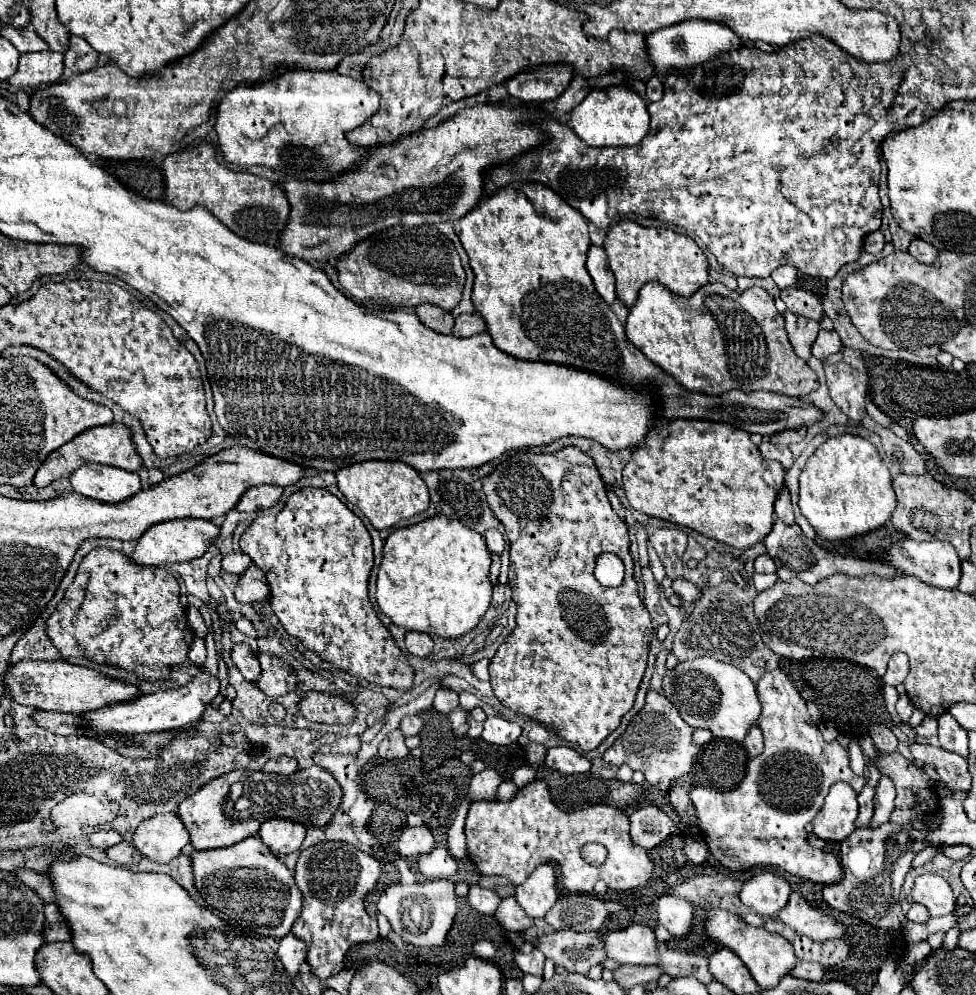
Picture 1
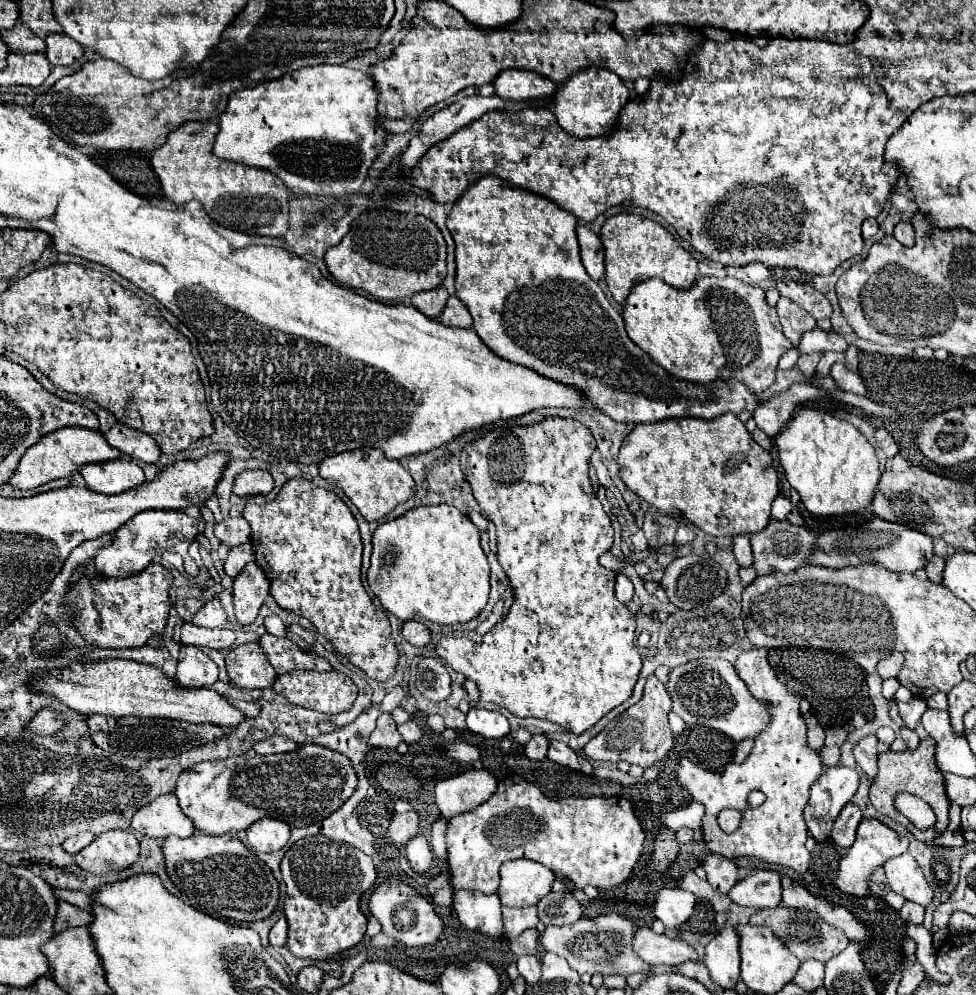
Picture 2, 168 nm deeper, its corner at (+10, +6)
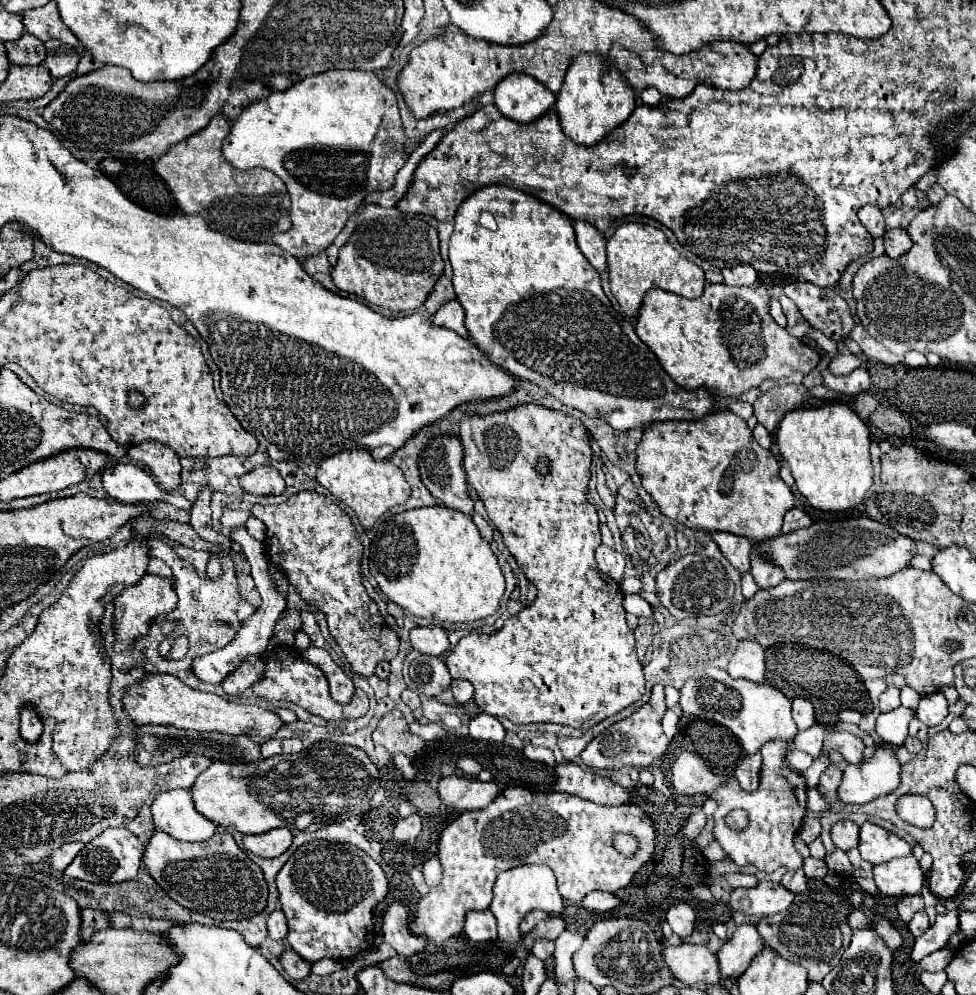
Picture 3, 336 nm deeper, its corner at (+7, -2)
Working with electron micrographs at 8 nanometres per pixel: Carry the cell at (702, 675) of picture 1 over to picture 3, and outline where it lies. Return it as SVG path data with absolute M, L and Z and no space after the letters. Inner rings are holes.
M712 667L704 675L686 679L680 689L680 707L684 717L708 719L726 727L744 747L746 753L756 753L770 739L796 737L796 723L792 718L792 701L776 691L772 685L754 683L746 679L732 679L728 671Z

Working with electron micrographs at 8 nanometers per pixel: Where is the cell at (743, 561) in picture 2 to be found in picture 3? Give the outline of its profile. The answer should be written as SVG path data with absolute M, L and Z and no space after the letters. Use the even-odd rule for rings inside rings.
M712 533L712 537L718 543L718 547L724 553L724 557L740 573L750 571L750 551L752 551L752 543L746 537L732 535L732 533Z

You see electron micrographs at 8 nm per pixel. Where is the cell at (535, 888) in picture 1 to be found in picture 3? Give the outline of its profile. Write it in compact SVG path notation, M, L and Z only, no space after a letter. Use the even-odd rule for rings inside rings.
M522 865L516 869L508 869L498 875L494 883L494 899L492 899L492 913L496 915L498 921L498 933L500 941L504 943L520 943L522 933L518 931L520 921L524 919L526 913L540 909L548 913L560 913L562 911L562 897L556 889L556 877L550 867L544 865Z

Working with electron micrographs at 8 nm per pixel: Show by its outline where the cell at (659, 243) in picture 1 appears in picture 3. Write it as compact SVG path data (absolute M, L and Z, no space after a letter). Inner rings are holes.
M624 223L606 243L610 287L618 305L626 315L638 315L642 297L648 289L660 287L682 297L700 297L704 291L704 271L682 257L666 239L666 235L650 225Z

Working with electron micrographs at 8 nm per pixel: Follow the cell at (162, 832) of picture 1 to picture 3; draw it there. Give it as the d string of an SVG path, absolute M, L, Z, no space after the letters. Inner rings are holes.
M188 789L158 795L152 803L152 821L154 829L166 831L178 841L206 841L216 831L216 825L194 809Z

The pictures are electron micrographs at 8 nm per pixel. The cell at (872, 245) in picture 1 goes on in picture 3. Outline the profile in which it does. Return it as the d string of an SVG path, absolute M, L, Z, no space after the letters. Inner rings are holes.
M872 205L860 209L860 221L862 221L862 225L868 229L868 233L870 233L872 237L882 237L884 231L886 231L884 217L882 217L880 209L876 209L876 207L872 207Z

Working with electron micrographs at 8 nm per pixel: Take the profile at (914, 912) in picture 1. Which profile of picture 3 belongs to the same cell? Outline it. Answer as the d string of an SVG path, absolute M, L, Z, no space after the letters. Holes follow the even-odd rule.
M918 911L914 917L912 917L912 921L908 923L908 929L910 929L910 933L914 935L914 937L920 937L926 929L928 929L928 915L924 913L924 911Z

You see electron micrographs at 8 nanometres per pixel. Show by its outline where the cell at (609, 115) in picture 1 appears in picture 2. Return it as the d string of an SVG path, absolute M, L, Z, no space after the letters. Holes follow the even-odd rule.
M585 67L583 71L573 73L557 87L553 97L553 113L563 131L567 131L573 137L585 139L607 135L613 129L613 123L617 121L621 107L627 101L629 101L629 89L613 71L601 67Z

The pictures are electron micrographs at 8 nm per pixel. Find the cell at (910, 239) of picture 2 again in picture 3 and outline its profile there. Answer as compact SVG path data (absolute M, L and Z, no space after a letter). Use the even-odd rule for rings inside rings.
M888 229L884 233L884 245L886 245L886 255L888 257L900 257L912 247L912 239L906 229Z

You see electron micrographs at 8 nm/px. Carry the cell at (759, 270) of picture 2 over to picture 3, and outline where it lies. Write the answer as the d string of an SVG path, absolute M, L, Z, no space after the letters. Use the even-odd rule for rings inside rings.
M736 265L722 269L726 285L752 285L758 279L758 273L750 265Z

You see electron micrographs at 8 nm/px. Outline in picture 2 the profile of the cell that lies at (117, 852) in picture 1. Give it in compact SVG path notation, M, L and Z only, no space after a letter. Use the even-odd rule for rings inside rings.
M113 829L107 831L91 845L81 849L73 861L79 869L85 869L89 873L97 875L107 875L111 871L121 871L137 863L139 857L139 841L133 833Z

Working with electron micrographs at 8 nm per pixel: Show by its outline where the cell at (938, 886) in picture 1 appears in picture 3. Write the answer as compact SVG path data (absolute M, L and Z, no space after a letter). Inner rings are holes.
M914 855L892 859L888 863L874 867L874 881L878 891L886 897L904 897L904 895L920 895L924 873Z

